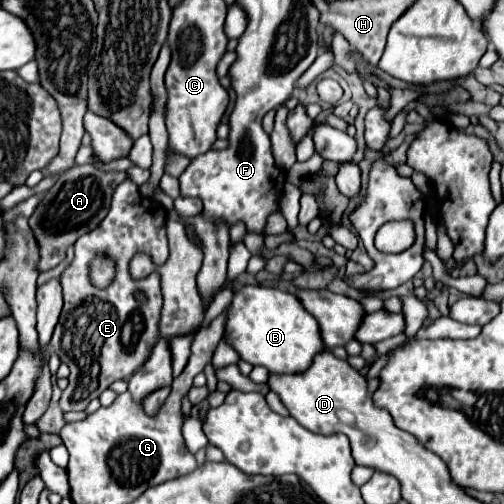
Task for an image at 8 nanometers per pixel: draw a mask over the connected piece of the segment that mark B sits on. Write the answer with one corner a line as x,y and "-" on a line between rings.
246,285
234,293
234,301
228,311
226,337
244,361
266,367
270,375
294,375
304,373
312,365
314,357
326,351
318,321
296,297
298,295
294,293
260,285

